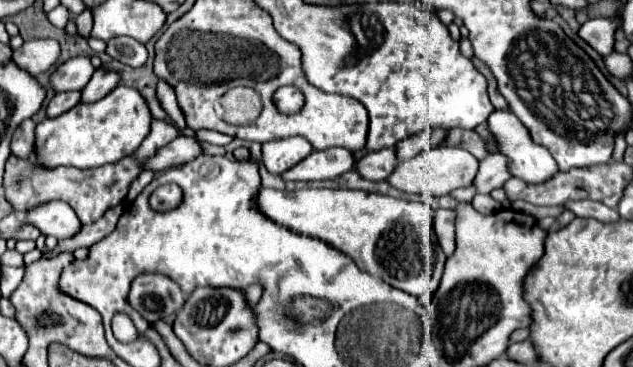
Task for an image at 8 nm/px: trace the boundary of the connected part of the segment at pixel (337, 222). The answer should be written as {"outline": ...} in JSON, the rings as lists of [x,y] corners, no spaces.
{"outline":[[[261,189],[257,207],[271,221],[337,247],[363,271],[409,295],[429,297],[439,287],[445,255],[435,237],[433,211],[421,201],[403,201],[353,189]]]}

